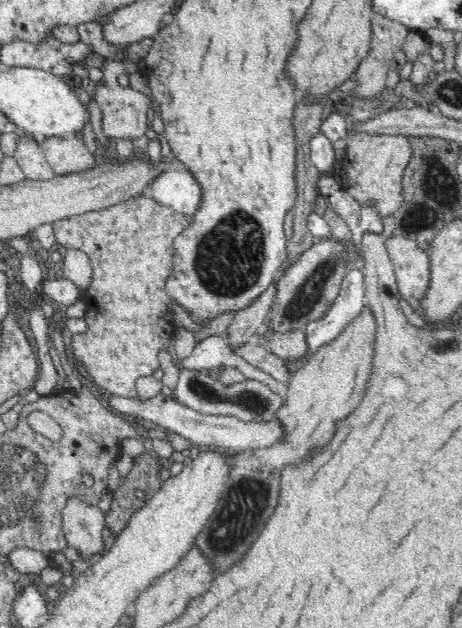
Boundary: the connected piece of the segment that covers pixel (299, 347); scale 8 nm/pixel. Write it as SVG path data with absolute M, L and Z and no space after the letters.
M269 316L266 318L266 329L255 336L255 342L285 361L297 360L308 351L305 330L273 331Z

